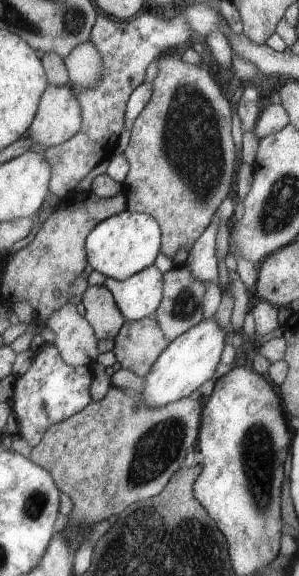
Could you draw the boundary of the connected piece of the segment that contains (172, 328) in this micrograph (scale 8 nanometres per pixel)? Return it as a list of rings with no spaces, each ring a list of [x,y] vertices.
[[[184,265],[173,266],[164,274],[163,300],[153,316],[160,323],[170,342],[202,321],[204,318],[202,306],[205,293],[206,282],[197,280]]]

